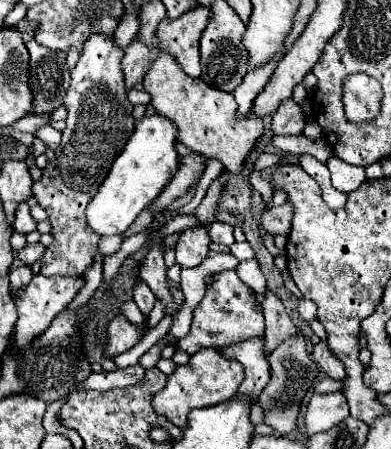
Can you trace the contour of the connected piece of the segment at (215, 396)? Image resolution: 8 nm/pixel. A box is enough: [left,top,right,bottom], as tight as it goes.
[152,347,242,429]

